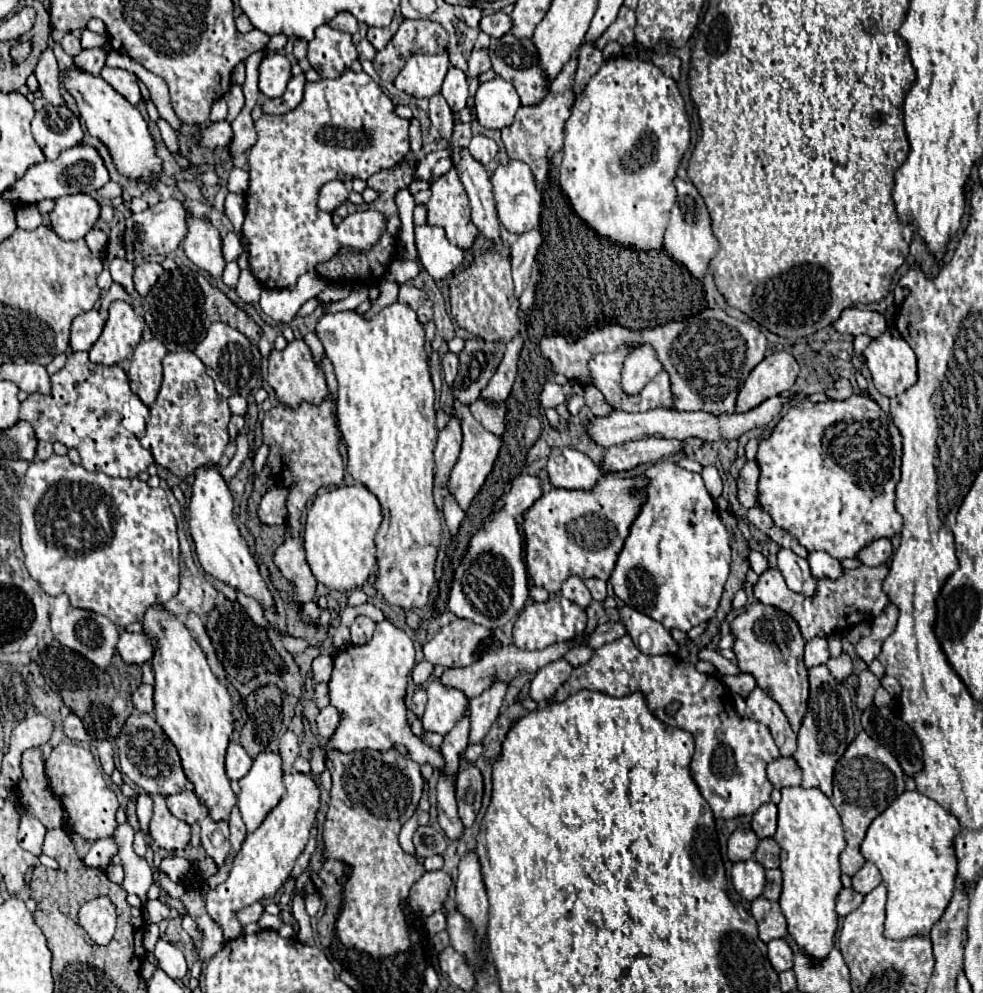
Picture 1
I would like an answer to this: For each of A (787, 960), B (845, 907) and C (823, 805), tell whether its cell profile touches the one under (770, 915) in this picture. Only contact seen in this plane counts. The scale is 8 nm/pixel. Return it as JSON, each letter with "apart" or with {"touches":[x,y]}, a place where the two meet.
{"A":{"touches":[775,939]},"B":"apart","C":{"touches":[784,918]}}

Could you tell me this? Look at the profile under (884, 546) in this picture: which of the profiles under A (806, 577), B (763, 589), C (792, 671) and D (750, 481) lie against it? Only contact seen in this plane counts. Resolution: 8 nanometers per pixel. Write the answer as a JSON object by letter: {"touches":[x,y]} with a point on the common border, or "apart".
{"A":"apart","B":{"touches":[873,566]},"C":"apart","D":"apart"}

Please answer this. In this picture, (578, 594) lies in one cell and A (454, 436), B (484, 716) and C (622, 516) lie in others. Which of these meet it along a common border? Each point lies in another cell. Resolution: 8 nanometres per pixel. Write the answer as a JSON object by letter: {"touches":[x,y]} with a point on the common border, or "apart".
{"A":"apart","B":"apart","C":{"touches":[567,577]}}

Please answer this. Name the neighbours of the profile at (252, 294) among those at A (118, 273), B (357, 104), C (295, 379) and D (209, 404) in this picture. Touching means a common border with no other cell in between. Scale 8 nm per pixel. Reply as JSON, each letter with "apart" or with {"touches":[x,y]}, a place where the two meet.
{"A":"apart","B":{"touches":[254,276]},"C":"apart","D":"apart"}

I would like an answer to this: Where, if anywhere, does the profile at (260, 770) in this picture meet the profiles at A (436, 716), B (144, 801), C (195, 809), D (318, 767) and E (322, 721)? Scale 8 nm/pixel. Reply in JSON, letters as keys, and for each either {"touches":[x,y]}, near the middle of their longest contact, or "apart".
{"A":"apart","B":"apart","C":"apart","D":"apart","E":"apart"}

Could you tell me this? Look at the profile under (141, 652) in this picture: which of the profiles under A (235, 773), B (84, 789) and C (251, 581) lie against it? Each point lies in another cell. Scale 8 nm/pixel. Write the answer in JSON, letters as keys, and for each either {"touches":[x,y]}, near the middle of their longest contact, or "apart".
{"A":"apart","B":"apart","C":"apart"}

